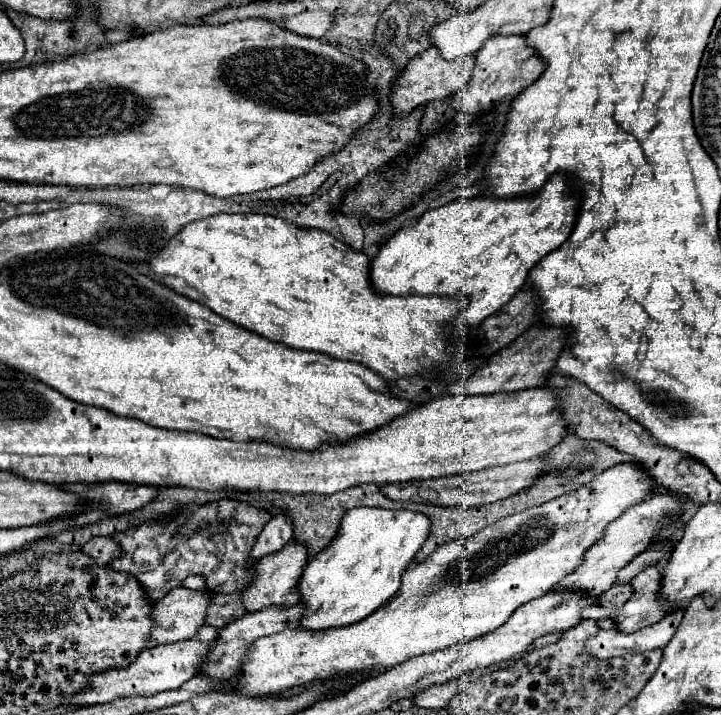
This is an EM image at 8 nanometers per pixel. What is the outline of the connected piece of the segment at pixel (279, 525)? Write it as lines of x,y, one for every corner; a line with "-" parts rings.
276,515
266,523
262,533
258,535
258,541
254,543
254,549
250,553
250,561
246,565
254,565
254,561
260,561
264,555
280,551
284,545
292,541
294,527
284,515

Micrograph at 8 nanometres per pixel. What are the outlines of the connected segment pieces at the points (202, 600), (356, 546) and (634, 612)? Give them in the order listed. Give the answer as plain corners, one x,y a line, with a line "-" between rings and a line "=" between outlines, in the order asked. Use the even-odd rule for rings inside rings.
186,587
168,591
166,597
156,601
156,605
152,607
150,619
154,621
154,627
150,631
150,643
146,645
146,649
194,637
194,633
204,625
204,615
206,615
206,607
210,605
210,597
212,597
210,591
192,591
=
356,507
346,513
338,537
308,561
298,581
304,603
300,629
336,629
372,615
400,589
400,577
426,541
426,533
430,533
430,523
422,513
378,507
=
646,567
632,581
632,597
624,607
612,617
616,629
622,633
634,633
642,627
658,623
666,613
660,609
658,589
660,589
660,569

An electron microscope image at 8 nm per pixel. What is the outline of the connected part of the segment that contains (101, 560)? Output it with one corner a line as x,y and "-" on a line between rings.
92,537
84,547
82,553
92,557
96,565
108,565
114,557
122,555
122,547
112,537

